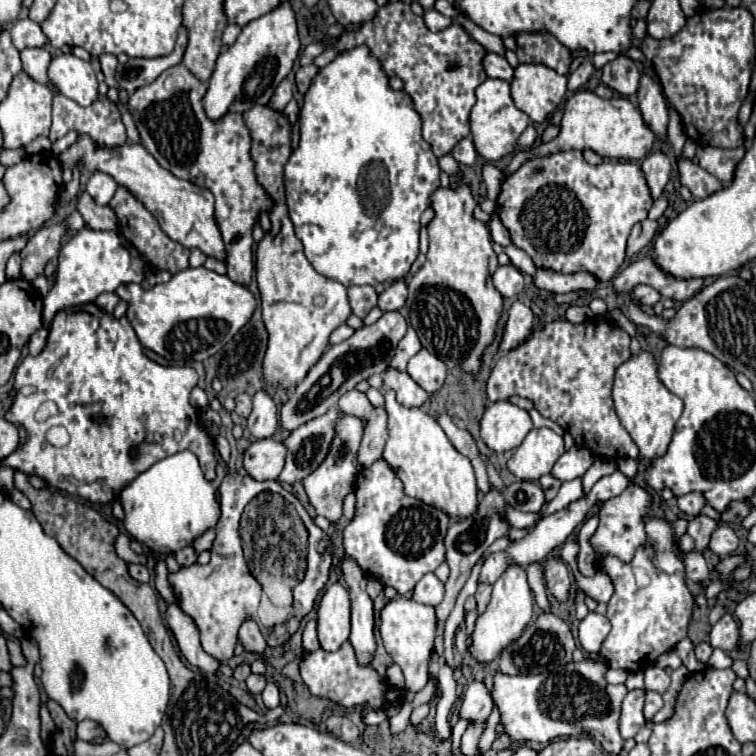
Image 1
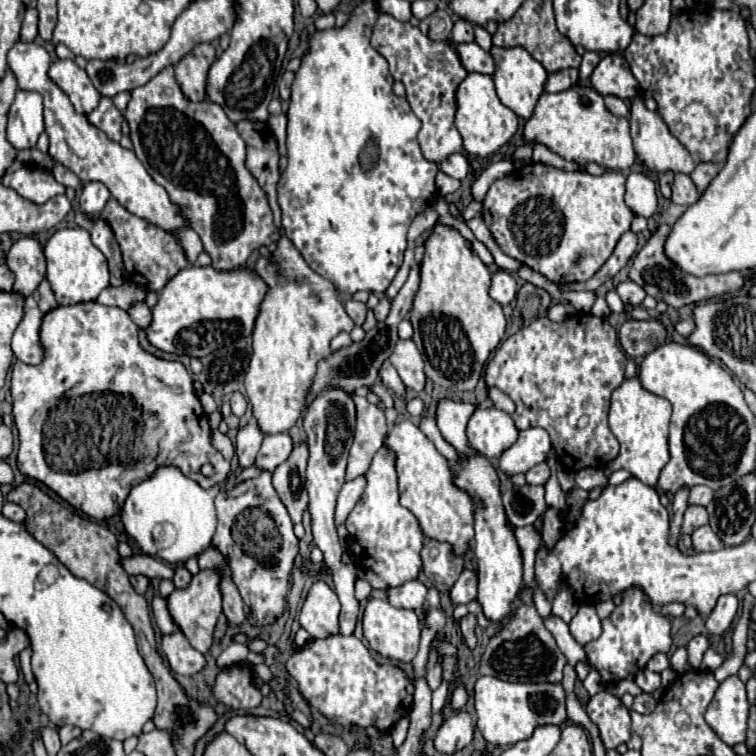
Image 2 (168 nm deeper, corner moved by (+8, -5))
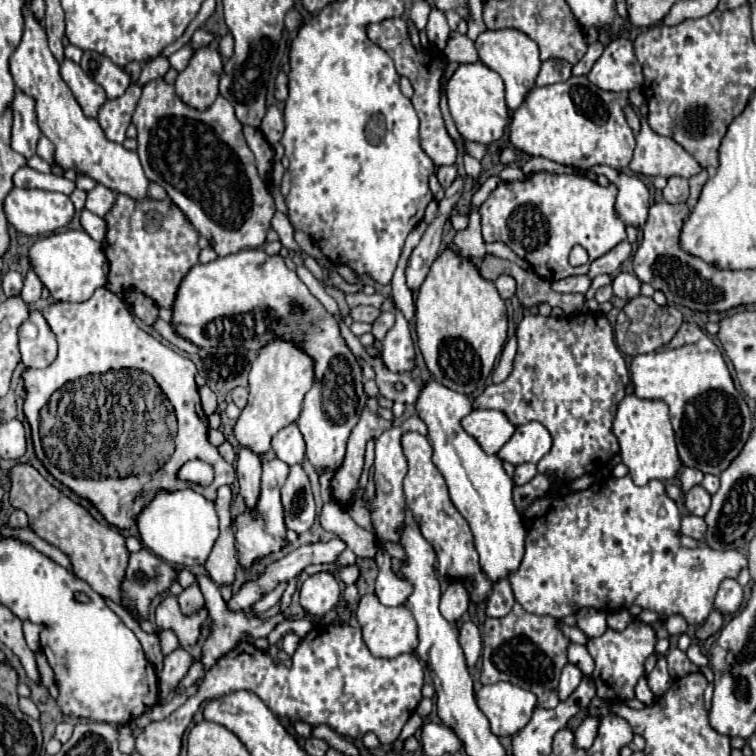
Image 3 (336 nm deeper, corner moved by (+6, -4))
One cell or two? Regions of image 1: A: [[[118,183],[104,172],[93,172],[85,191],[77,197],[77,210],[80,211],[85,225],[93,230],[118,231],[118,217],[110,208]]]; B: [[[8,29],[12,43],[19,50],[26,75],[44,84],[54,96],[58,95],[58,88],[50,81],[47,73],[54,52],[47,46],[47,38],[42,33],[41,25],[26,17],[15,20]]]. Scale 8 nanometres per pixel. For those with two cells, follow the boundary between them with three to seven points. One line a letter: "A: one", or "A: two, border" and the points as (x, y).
A: two, border (85, 190), (99, 205), (108, 205)
B: two, border (46, 46), (24, 47), (19, 51)

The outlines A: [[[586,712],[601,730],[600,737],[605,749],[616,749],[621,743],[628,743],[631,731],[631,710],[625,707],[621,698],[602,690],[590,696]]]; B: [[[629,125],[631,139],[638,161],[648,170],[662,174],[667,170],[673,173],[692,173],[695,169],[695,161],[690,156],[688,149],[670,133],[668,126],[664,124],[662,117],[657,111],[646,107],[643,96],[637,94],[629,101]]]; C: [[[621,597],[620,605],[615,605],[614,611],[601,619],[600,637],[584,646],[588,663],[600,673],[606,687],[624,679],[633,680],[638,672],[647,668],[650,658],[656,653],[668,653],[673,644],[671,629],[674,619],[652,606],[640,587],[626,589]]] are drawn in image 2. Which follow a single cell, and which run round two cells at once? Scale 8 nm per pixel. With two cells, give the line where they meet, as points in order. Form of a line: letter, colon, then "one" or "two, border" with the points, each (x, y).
A: one
B: one
C: one

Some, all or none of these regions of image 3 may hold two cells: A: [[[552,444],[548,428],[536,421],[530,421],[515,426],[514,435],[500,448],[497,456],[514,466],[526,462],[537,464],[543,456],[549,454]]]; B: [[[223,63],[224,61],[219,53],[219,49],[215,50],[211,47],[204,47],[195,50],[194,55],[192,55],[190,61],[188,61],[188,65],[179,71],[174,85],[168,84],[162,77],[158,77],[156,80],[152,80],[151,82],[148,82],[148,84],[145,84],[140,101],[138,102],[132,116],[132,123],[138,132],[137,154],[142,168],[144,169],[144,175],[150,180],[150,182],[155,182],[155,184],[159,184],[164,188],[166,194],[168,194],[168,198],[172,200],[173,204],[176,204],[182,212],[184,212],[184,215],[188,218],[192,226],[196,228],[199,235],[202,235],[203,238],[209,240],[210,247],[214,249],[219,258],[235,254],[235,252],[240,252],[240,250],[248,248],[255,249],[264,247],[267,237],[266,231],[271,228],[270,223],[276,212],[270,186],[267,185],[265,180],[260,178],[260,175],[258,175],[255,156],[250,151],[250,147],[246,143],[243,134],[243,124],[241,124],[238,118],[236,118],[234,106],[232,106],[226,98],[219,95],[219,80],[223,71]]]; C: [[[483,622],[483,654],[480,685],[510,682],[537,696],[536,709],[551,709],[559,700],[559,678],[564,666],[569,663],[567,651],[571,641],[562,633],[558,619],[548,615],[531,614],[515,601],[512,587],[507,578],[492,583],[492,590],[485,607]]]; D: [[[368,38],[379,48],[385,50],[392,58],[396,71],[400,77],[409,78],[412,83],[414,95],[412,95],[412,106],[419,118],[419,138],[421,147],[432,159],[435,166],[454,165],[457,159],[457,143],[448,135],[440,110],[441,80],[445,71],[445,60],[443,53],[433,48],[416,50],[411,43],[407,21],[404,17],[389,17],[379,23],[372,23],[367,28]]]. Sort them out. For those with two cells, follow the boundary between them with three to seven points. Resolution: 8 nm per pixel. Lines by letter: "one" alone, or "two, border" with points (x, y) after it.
A: one
B: two, border (173, 85), (175, 93), (187, 105), (200, 110), (206, 109), (218, 94)
C: two, border (515, 601), (504, 615), (487, 617)
D: one

